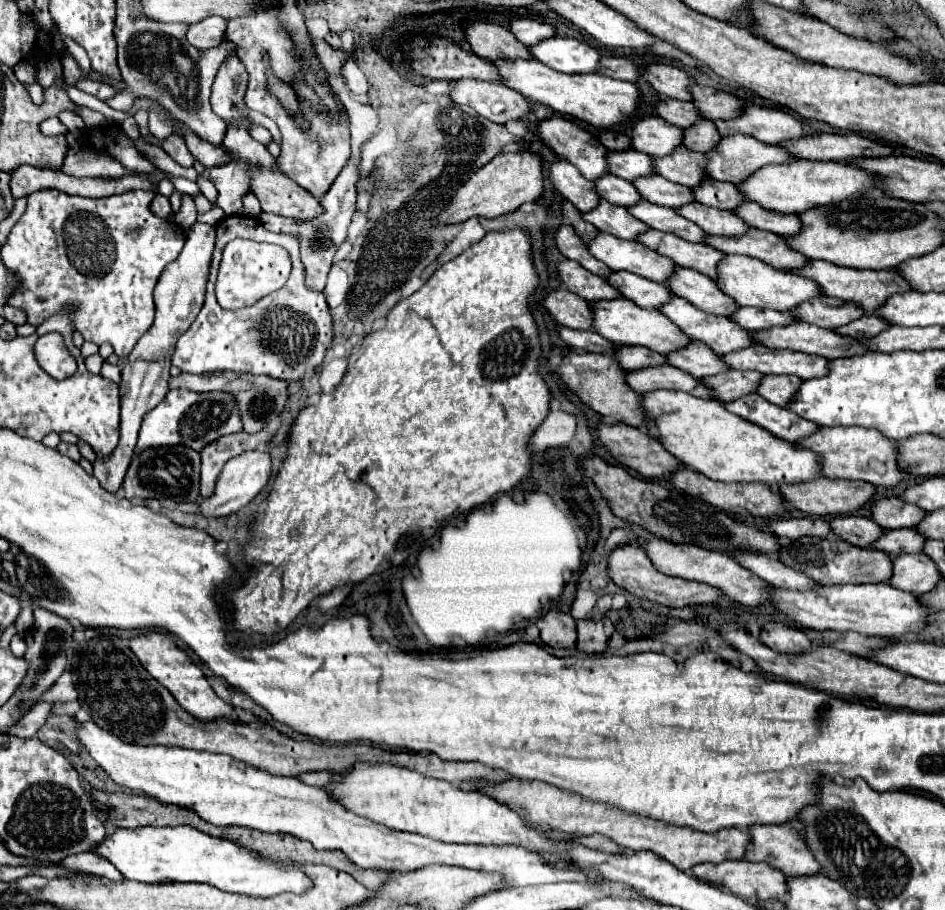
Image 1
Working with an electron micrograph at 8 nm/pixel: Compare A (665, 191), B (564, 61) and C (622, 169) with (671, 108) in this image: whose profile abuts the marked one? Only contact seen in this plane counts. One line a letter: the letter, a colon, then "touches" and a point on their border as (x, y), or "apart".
A: apart
B: apart
C: apart

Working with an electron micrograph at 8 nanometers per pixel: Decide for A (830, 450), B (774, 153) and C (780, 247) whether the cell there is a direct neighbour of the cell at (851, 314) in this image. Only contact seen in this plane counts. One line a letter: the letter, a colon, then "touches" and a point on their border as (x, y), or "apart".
A: apart
B: apart
C: apart

